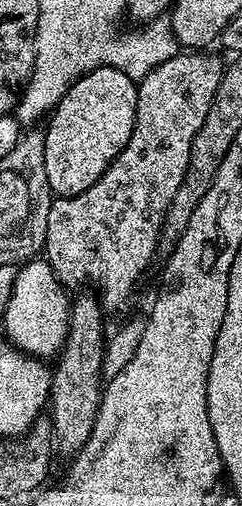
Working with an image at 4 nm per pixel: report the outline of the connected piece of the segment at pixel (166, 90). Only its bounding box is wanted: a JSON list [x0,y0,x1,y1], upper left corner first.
[45,53,224,312]

